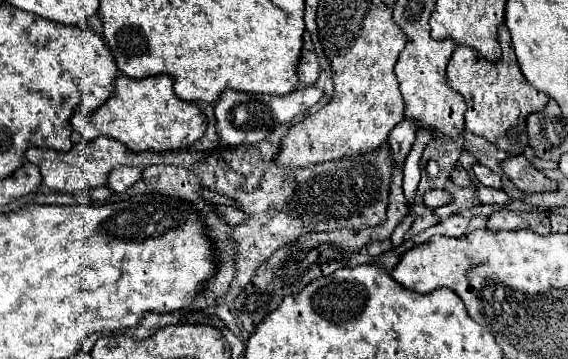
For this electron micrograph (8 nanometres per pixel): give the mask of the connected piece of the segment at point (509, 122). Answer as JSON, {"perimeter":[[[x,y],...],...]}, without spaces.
{"perimeter":[[[504,23],[500,25],[500,47],[502,47],[500,61],[486,63],[482,57],[474,53],[474,49],[458,45],[448,63],[448,85],[458,93],[462,93],[466,99],[468,105],[464,115],[466,131],[486,137],[490,143],[512,155],[520,155],[528,145],[526,115],[542,111],[544,105],[548,103],[548,95],[534,89],[522,75],[510,43],[510,31],[506,29]]]}

